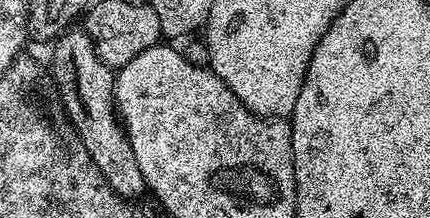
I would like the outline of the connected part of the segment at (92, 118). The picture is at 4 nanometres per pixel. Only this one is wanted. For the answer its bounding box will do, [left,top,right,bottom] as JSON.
[54,29,147,201]

